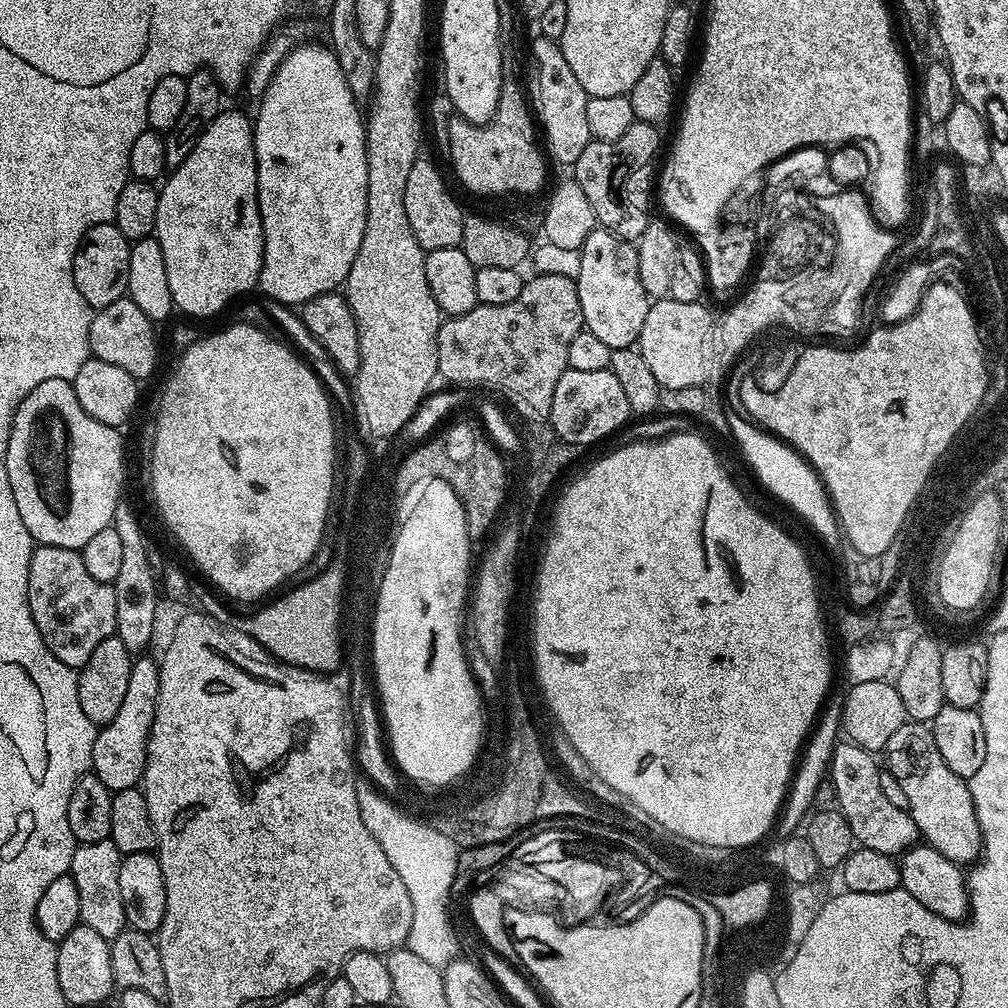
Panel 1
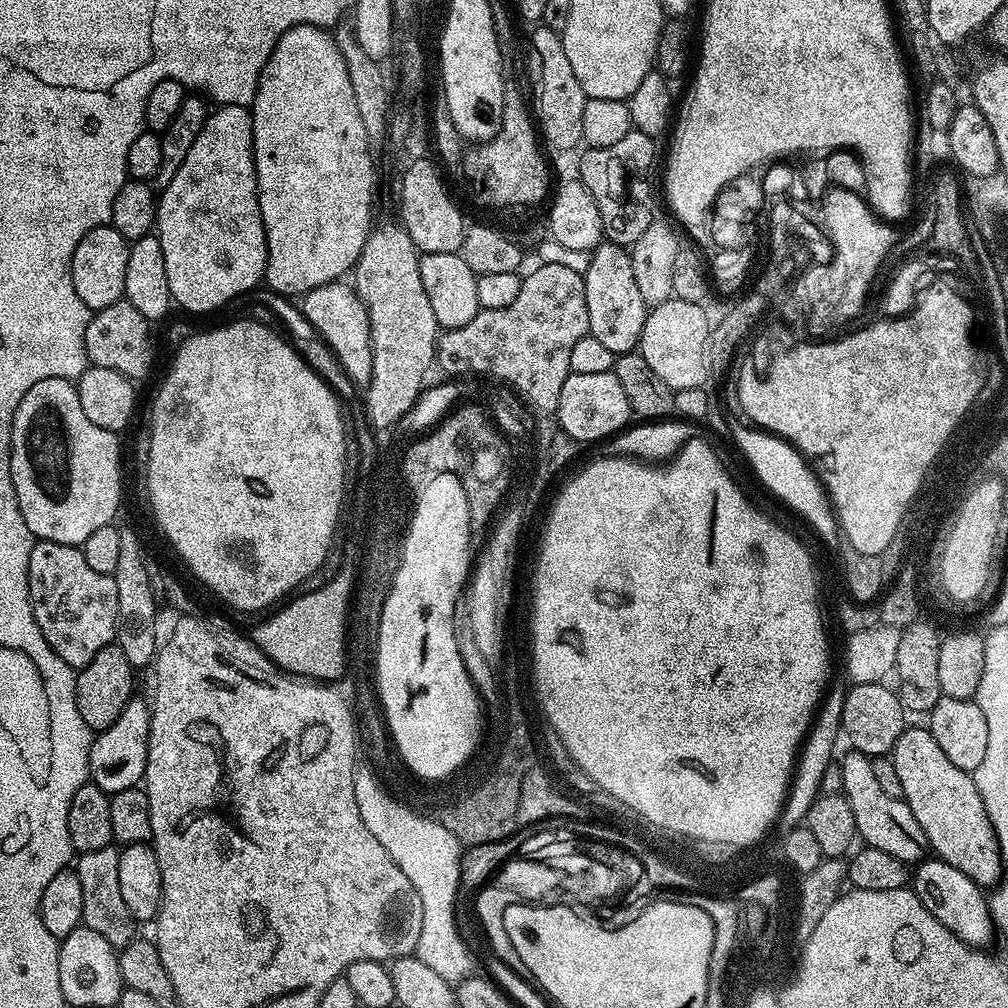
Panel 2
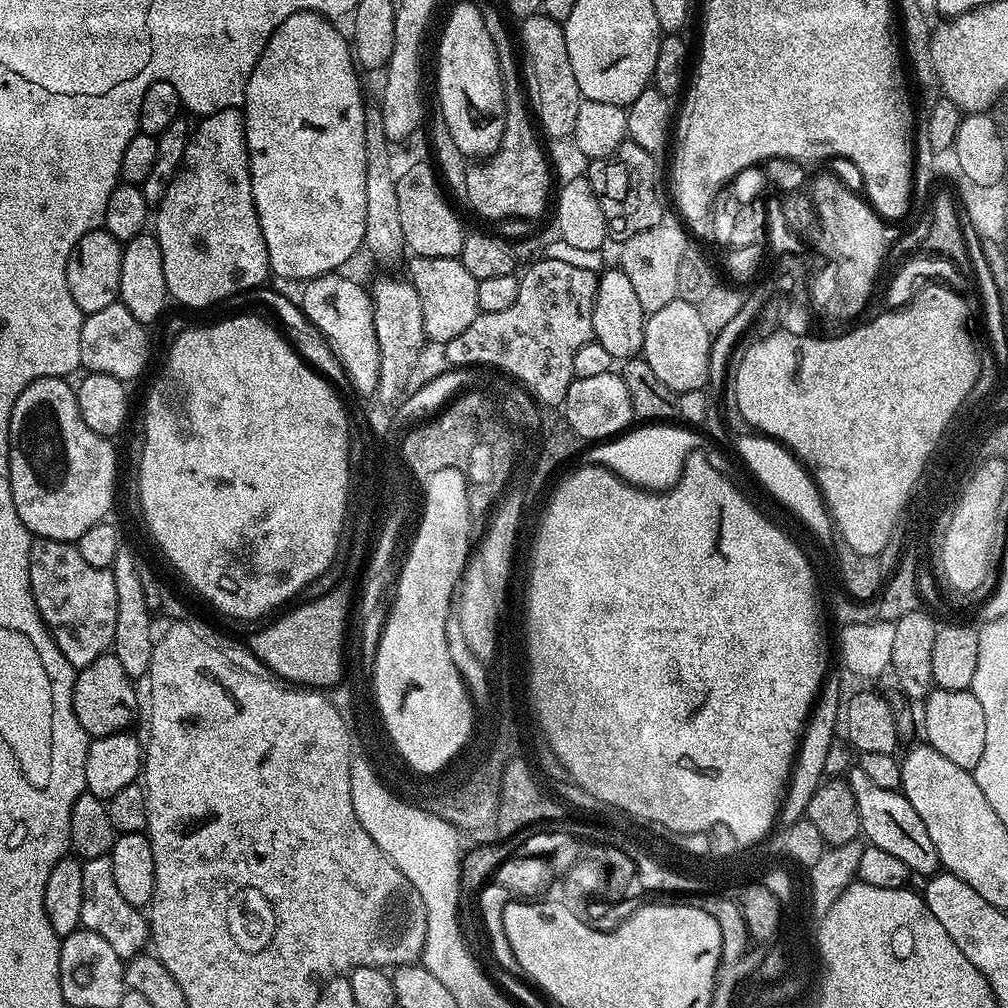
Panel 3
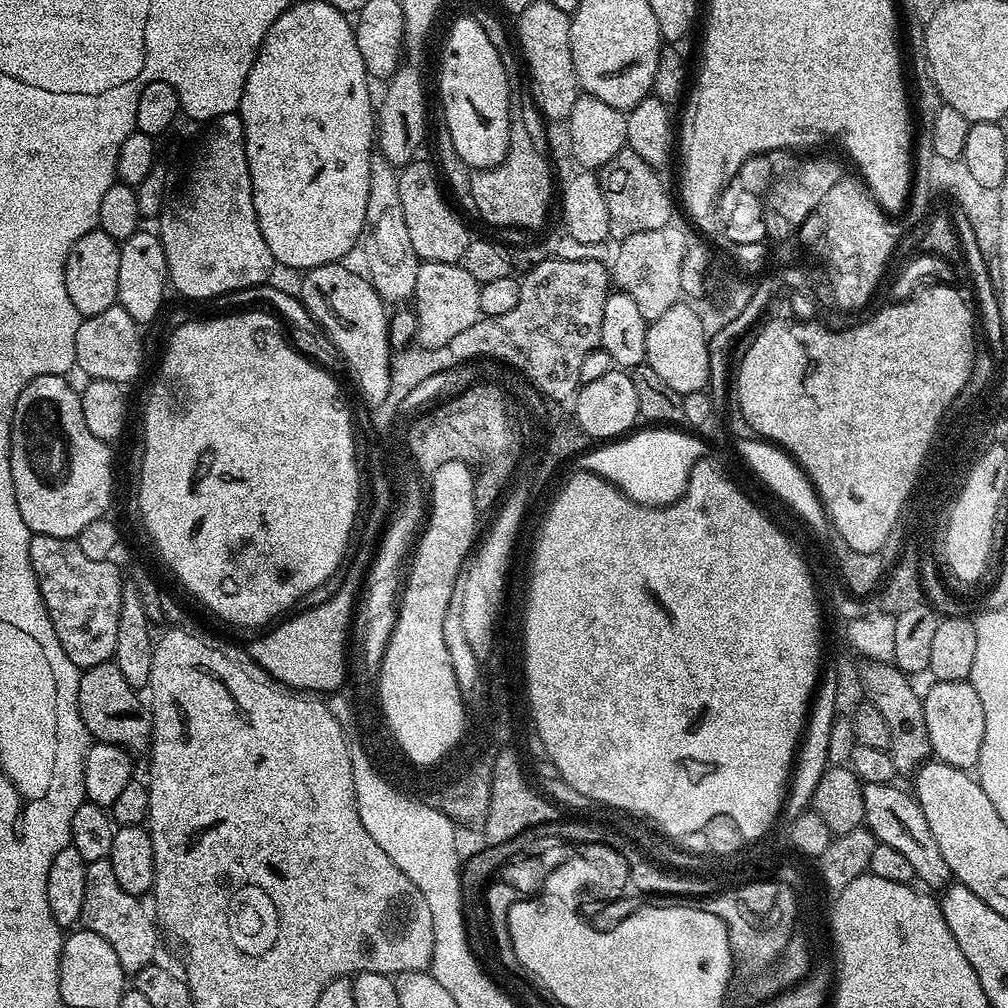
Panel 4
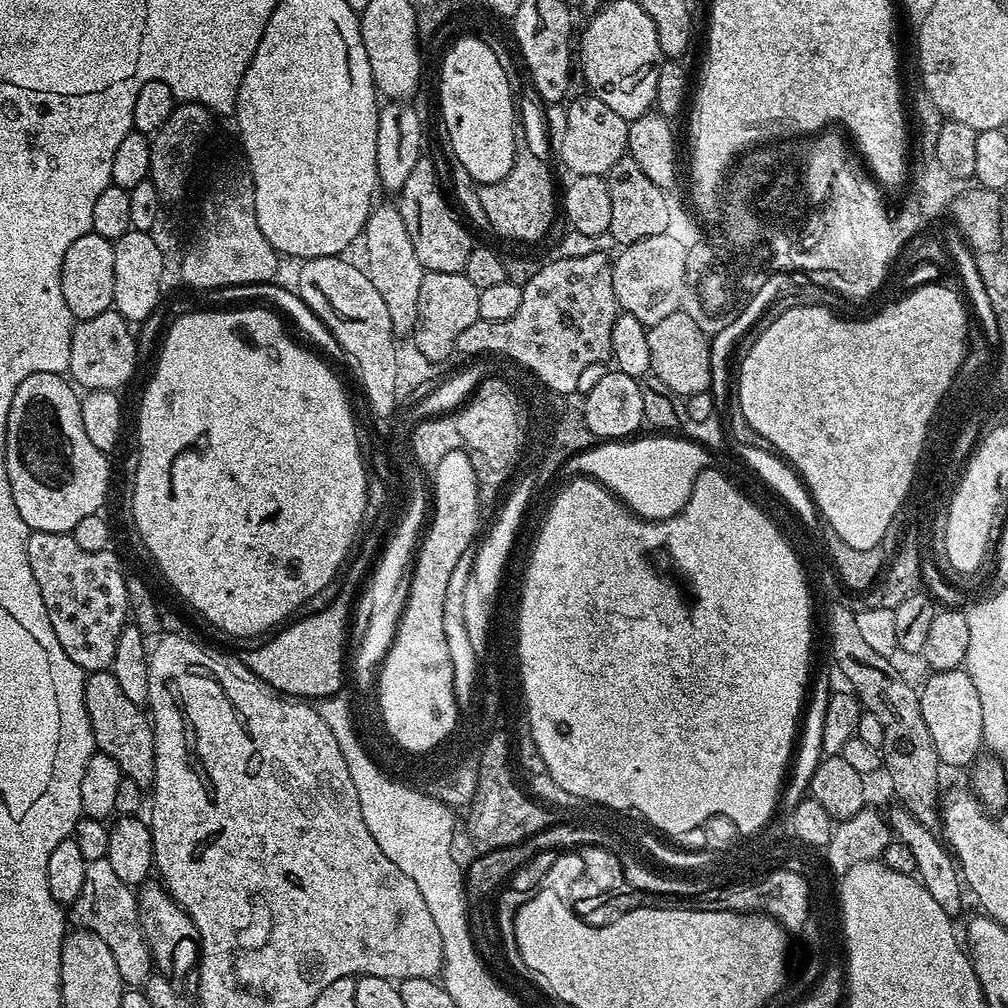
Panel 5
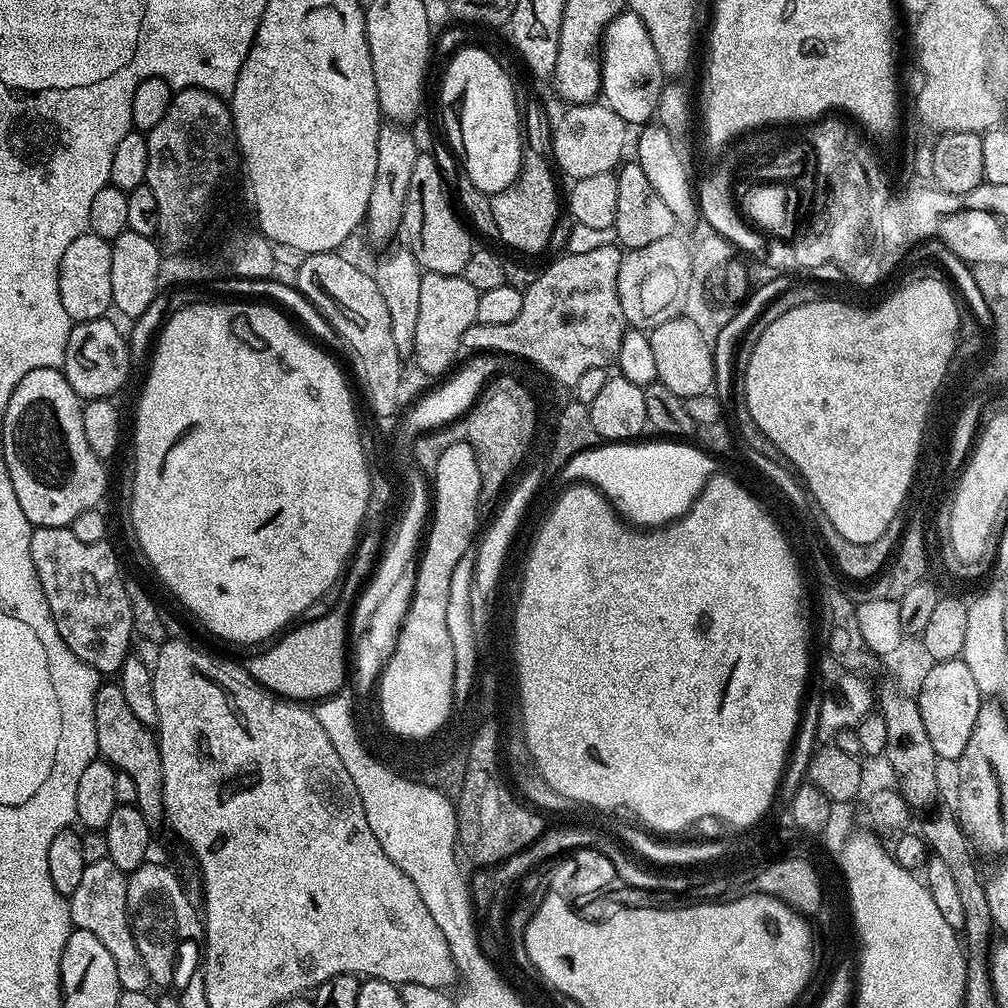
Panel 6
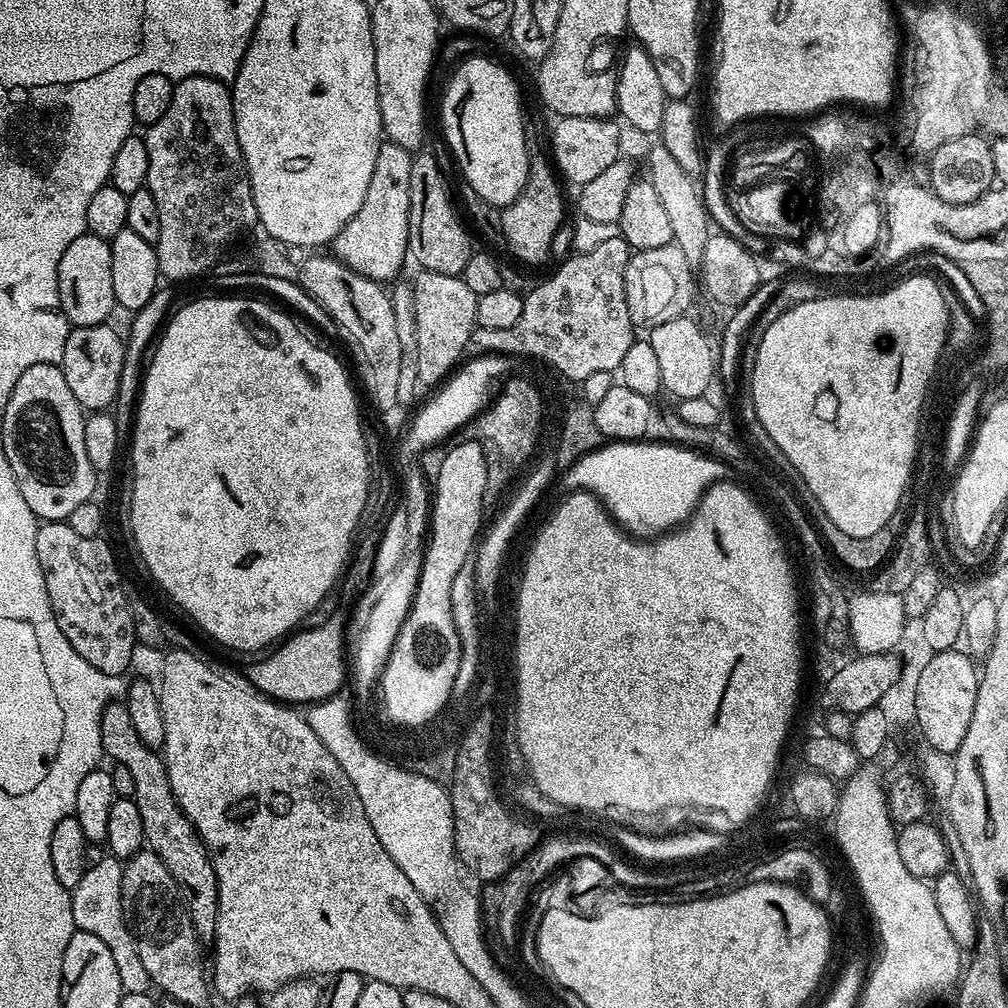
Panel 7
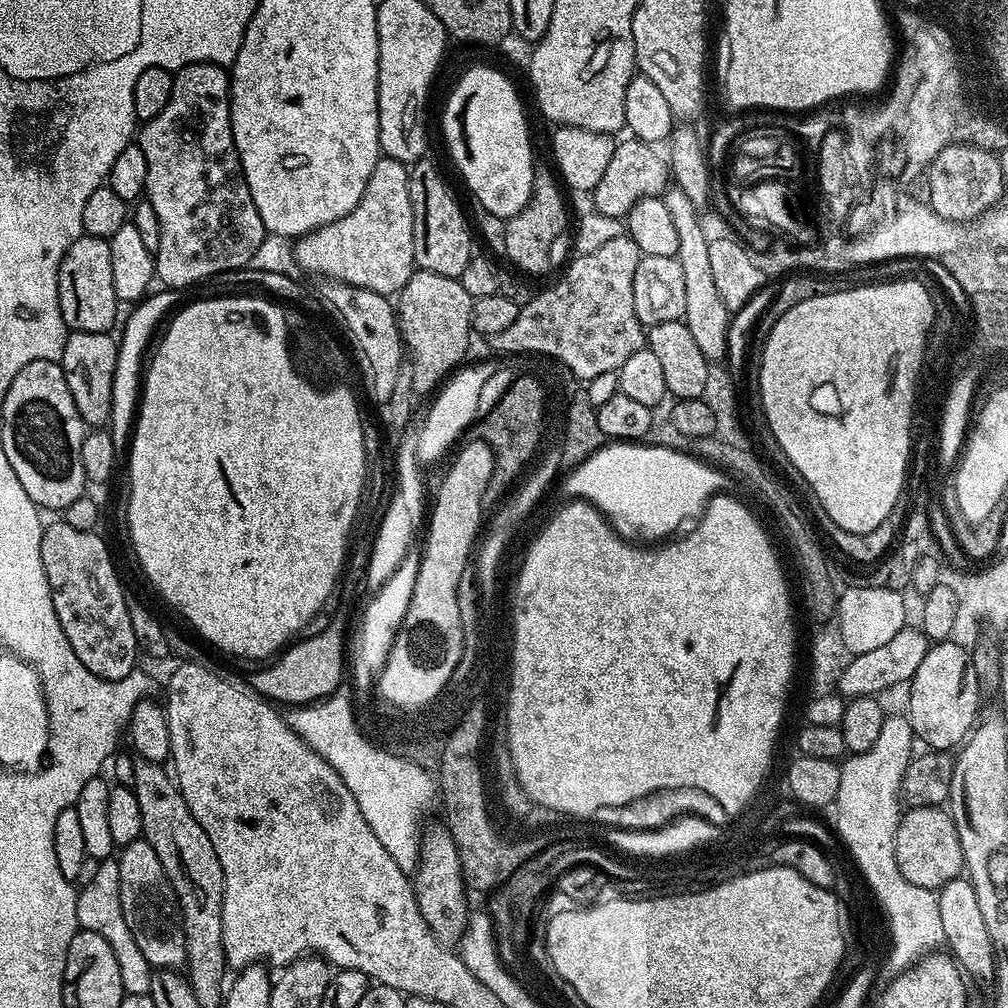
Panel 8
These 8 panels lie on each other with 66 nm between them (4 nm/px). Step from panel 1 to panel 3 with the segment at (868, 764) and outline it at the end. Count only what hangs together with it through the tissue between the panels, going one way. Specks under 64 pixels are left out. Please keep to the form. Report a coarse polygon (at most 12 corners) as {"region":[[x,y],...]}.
{"region":[[858,766],[846,779],[863,839],[920,878],[941,871],[938,850],[903,792]]}

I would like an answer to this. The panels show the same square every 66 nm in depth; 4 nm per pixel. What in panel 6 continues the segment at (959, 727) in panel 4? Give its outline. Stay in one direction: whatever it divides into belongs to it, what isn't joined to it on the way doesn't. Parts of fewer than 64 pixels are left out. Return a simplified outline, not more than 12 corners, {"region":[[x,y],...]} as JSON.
{"region":[[962,658],[935,661],[918,703],[941,761],[970,742],[982,694]]}

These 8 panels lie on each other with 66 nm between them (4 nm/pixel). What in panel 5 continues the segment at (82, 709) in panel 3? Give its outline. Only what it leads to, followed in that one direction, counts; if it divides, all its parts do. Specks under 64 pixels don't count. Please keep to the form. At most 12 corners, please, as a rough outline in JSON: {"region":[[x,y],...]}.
{"region":[[110,670],[87,673],[94,742],[142,789],[154,778],[149,713]]}

